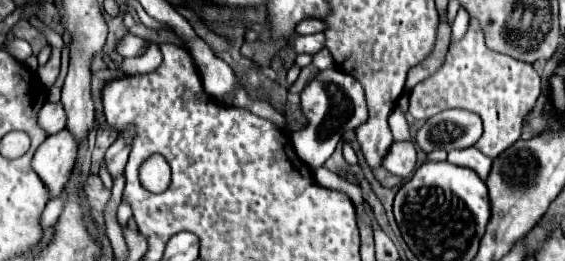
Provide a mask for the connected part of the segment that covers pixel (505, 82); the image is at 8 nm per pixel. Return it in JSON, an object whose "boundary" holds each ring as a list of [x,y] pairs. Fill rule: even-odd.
{"boundary":[[[471,20],[465,38],[459,44],[449,46],[445,64],[411,90],[409,112],[417,120],[429,120],[445,108],[463,108],[479,114],[485,132],[475,146],[485,156],[497,158],[503,150],[507,150],[507,146],[513,146],[519,140],[525,114],[539,98],[539,84],[541,78],[531,64],[489,50],[483,42],[479,24]]]}

